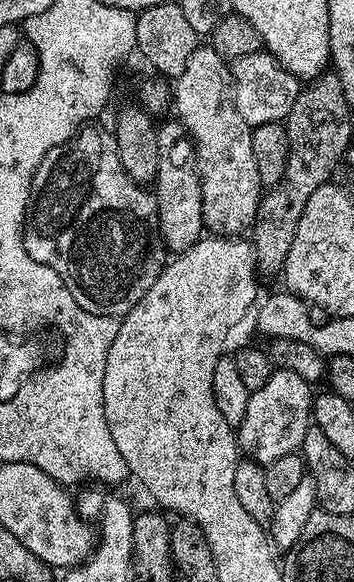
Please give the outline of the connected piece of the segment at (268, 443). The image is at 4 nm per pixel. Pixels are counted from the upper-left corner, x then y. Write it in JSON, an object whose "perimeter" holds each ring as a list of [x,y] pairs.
{"perimeter":[[[272,370],[269,381],[251,392],[249,409],[245,409],[245,417],[237,425],[237,443],[242,454],[264,465],[277,461],[277,457],[296,454],[303,446],[305,433],[313,425],[312,402],[312,384],[306,383],[295,371]]]}

